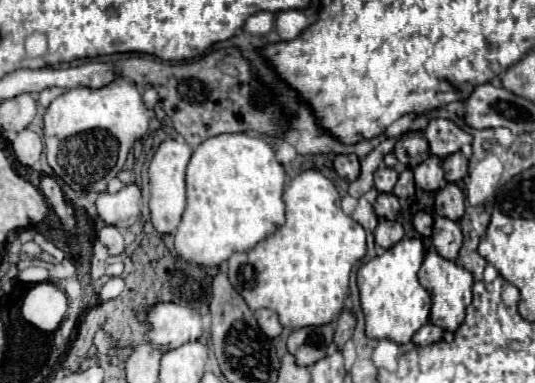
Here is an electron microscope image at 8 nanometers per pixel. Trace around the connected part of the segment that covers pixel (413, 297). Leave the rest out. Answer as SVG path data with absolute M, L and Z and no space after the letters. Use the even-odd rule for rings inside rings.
M404 237L398 245L386 249L382 255L364 263L358 269L358 289L362 311L366 315L366 337L388 339L398 345L410 343L412 335L426 325L430 315L430 293L418 283L418 269L424 259L420 239Z

